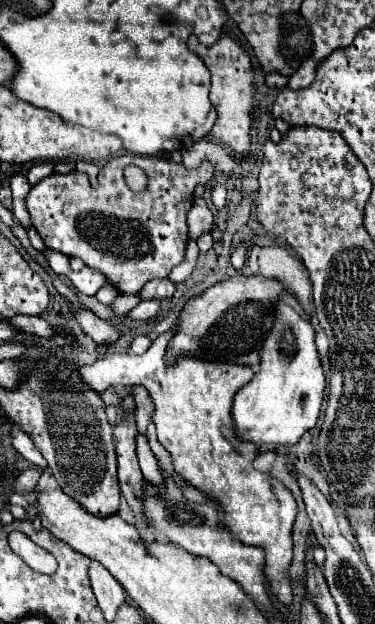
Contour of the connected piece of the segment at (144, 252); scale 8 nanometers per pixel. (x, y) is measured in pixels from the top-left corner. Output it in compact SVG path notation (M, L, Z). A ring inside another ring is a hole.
M121 154L109 160L99 172L99 188L91 188L87 174L71 172L71 174L51 174L43 178L37 186L27 194L27 210L31 214L31 224L43 238L47 248L59 250L67 256L81 258L91 270L101 272L119 292L123 294L139 294L141 288L153 278L167 278L171 268L183 262L185 246L187 246L187 212L193 204L193 190L197 184L205 184L213 178L213 168L209 164L199 166L197 170L187 170L183 164L175 164L169 160ZM135 164L143 168L149 176L149 186L145 192L131 192L123 180L123 168Z

